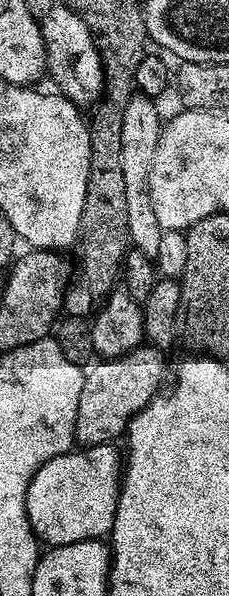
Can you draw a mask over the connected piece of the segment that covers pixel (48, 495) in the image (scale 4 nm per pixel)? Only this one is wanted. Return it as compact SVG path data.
M111 443L73 450L50 459L32 475L26 492L27 518L43 545L50 548L73 545L103 539L111 533L123 477L122 454L115 448Z

